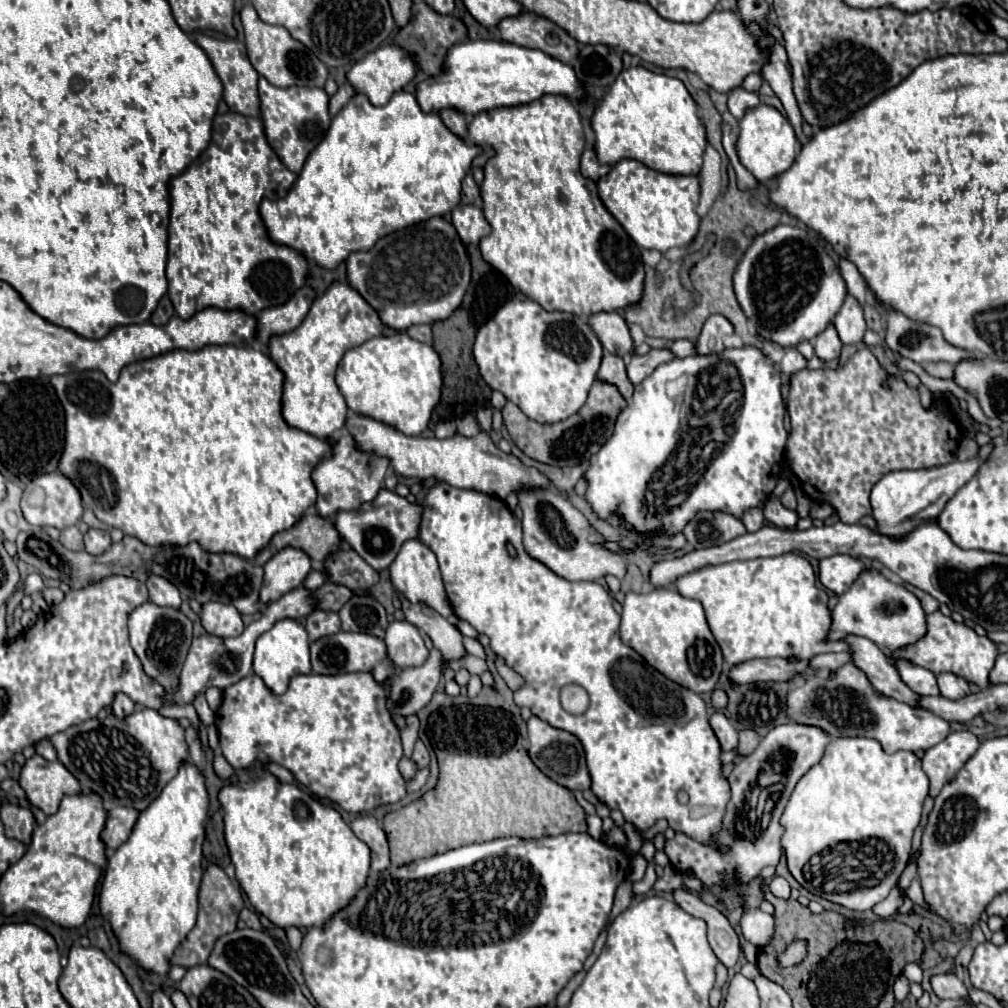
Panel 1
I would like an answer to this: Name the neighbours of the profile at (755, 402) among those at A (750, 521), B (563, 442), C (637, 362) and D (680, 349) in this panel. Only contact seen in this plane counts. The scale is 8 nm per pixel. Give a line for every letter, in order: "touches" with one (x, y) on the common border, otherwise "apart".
A: touches (749, 509)
B: touches (611, 431)
C: touches (654, 370)
D: touches (684, 356)

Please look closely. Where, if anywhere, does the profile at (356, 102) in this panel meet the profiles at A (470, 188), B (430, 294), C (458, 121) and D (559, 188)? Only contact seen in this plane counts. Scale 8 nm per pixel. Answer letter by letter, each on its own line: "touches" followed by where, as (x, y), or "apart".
A: touches (460, 187)
B: touches (391, 233)
C: touches (449, 129)
D: touches (473, 143)

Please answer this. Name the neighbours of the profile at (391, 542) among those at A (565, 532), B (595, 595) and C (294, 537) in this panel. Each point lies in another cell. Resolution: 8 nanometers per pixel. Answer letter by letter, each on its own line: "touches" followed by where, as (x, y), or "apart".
A: apart
B: touches (420, 520)
C: touches (337, 531)

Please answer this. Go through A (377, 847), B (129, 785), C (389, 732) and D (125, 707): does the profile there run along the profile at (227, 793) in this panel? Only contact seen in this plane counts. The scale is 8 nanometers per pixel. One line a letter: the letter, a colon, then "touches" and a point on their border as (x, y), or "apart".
A: touches (363, 842)
B: apart
C: touches (316, 796)
D: apart

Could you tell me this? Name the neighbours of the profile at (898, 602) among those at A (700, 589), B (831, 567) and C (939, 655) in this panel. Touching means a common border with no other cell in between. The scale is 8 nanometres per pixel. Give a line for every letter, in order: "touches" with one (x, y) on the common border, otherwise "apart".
A: touches (829, 628)
B: touches (854, 580)
C: touches (918, 640)

